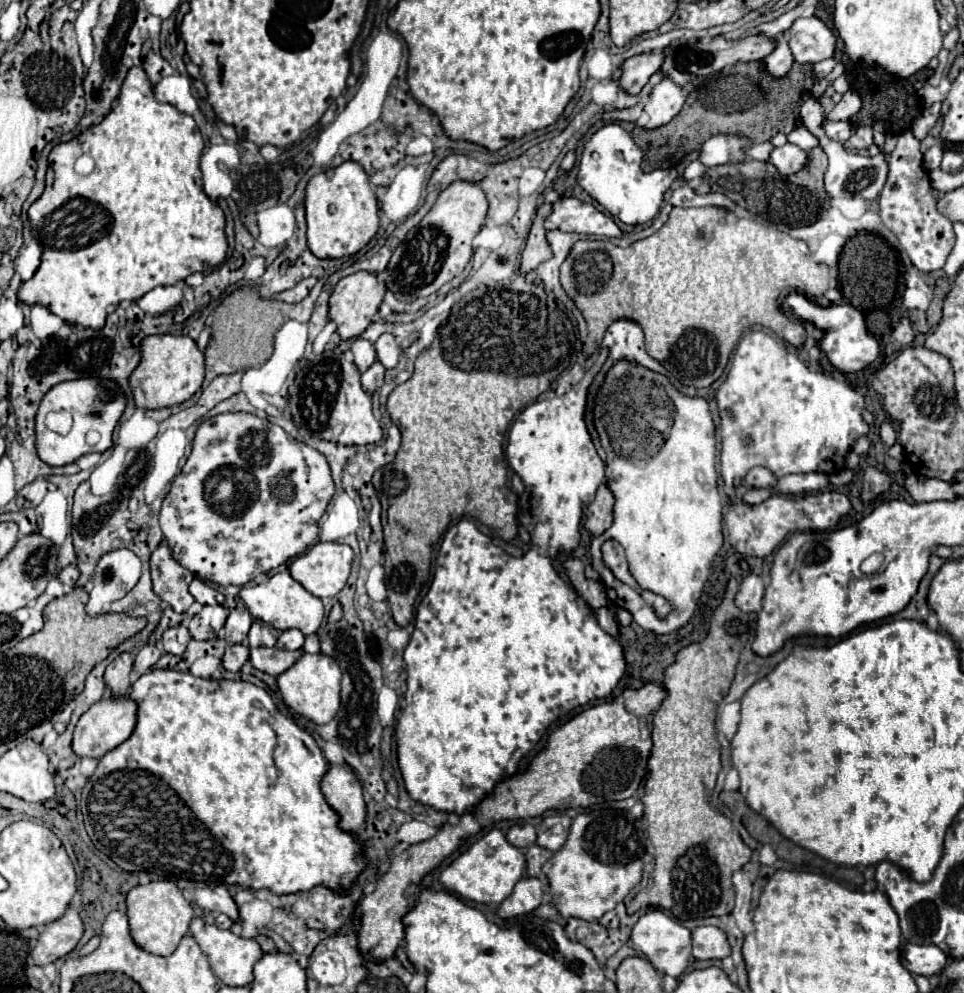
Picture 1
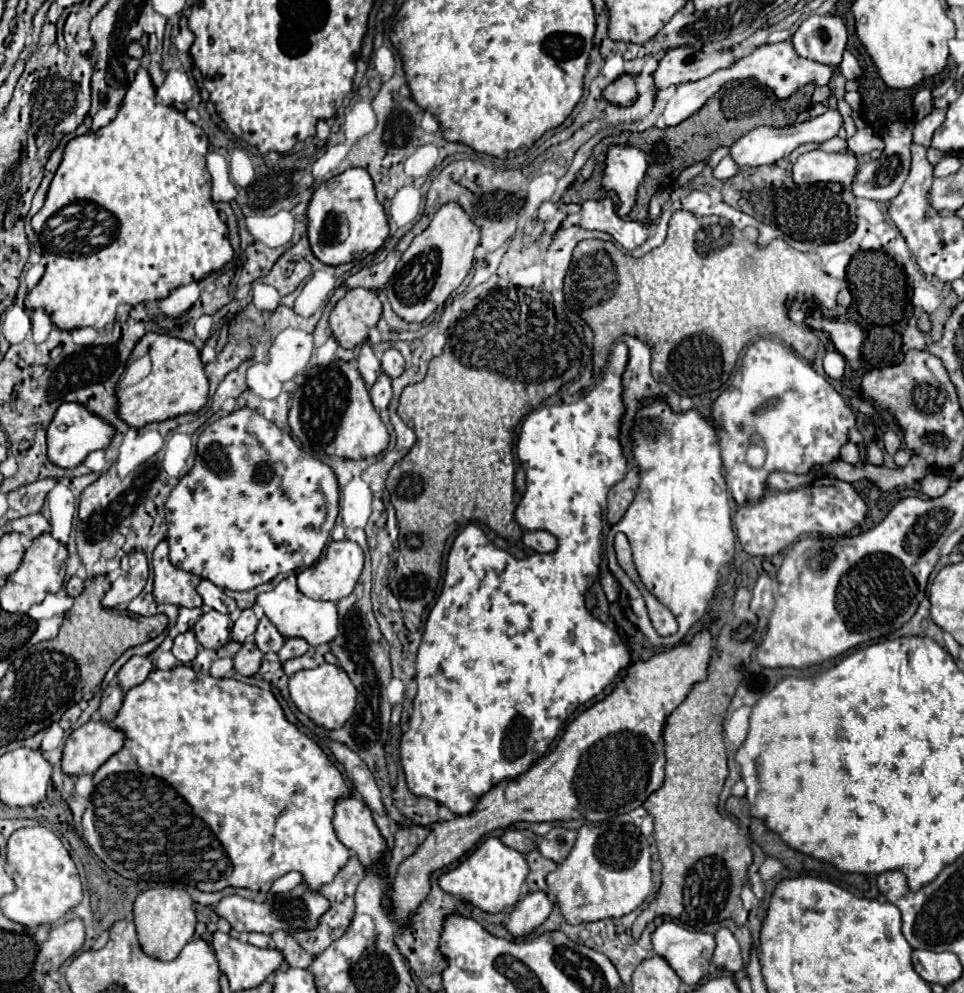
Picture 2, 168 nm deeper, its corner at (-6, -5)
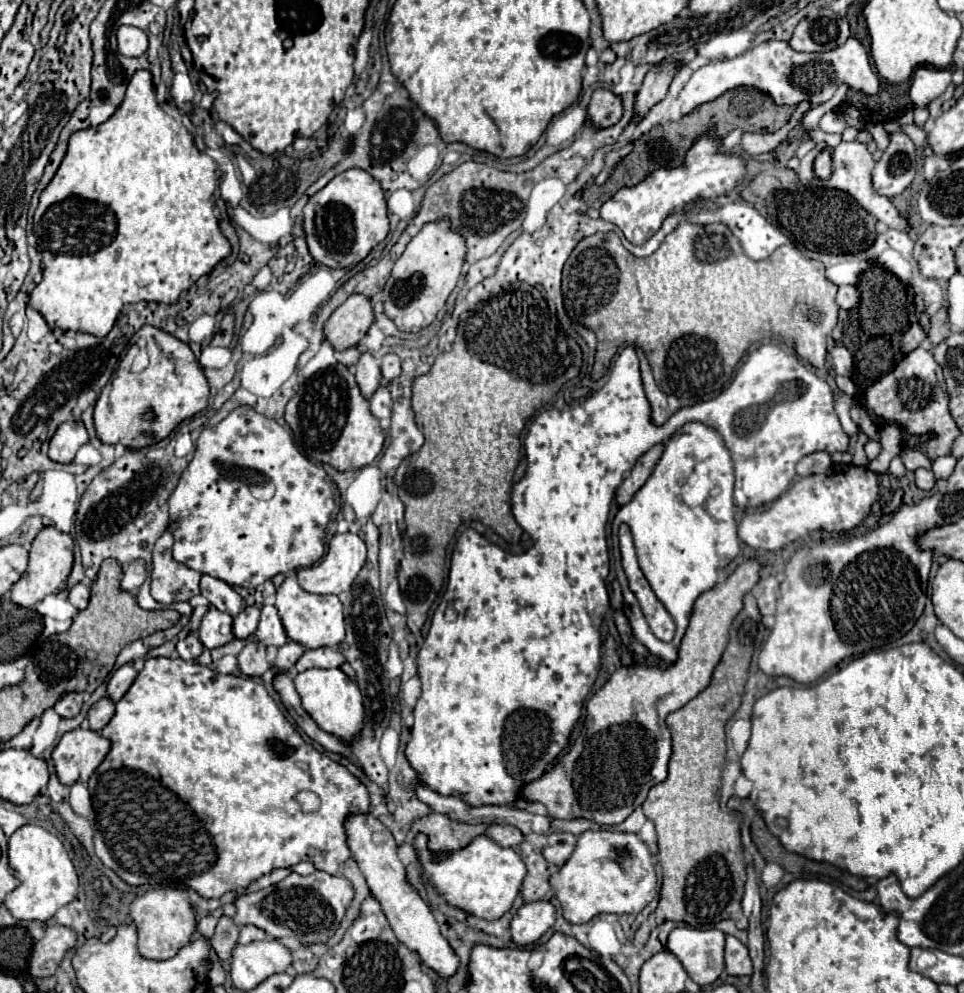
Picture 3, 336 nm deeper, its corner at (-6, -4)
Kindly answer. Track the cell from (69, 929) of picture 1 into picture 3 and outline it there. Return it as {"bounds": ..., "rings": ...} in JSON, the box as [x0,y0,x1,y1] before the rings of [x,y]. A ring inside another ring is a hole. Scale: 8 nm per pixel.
{"bounds":[29,926,77,976],"rings":[[[47,926],[45,936],[35,942],[31,962],[29,962],[29,972],[31,976],[53,976],[55,968],[63,960],[65,952],[75,946],[77,936],[71,928],[65,926]]]}

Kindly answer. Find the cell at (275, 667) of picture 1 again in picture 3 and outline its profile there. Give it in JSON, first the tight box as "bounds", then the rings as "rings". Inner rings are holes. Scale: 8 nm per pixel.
{"bounds":[295,648,345,672],"rings":[[[315,648],[307,650],[295,664],[297,672],[309,670],[309,668],[341,668],[345,662],[345,656],[339,648]]]}

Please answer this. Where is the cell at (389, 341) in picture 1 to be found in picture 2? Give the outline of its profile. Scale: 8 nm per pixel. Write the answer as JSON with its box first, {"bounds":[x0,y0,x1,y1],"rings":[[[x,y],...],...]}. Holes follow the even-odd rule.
{"bounds":[381,349,405,377],"rings":[[[387,349],[381,359],[381,367],[389,377],[399,377],[405,371],[405,359],[397,349]]]}

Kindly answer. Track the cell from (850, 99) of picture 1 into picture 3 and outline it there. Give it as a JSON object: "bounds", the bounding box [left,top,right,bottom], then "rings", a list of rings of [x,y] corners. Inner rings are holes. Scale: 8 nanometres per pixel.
{"bounds":[819,110,847,134],"rings":[[[833,110],[833,112],[827,112],[827,114],[821,118],[819,128],[821,128],[823,132],[829,132],[829,134],[841,134],[841,132],[847,128],[847,124],[845,124],[843,116]]]}

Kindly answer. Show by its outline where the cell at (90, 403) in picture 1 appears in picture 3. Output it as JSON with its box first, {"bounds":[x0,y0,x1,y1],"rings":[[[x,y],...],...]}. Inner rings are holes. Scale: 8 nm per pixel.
{"bounds":[49,420,89,464],"rings":[[[81,420],[63,422],[49,442],[49,458],[61,464],[69,464],[75,458],[77,450],[87,442],[89,436]]]}

